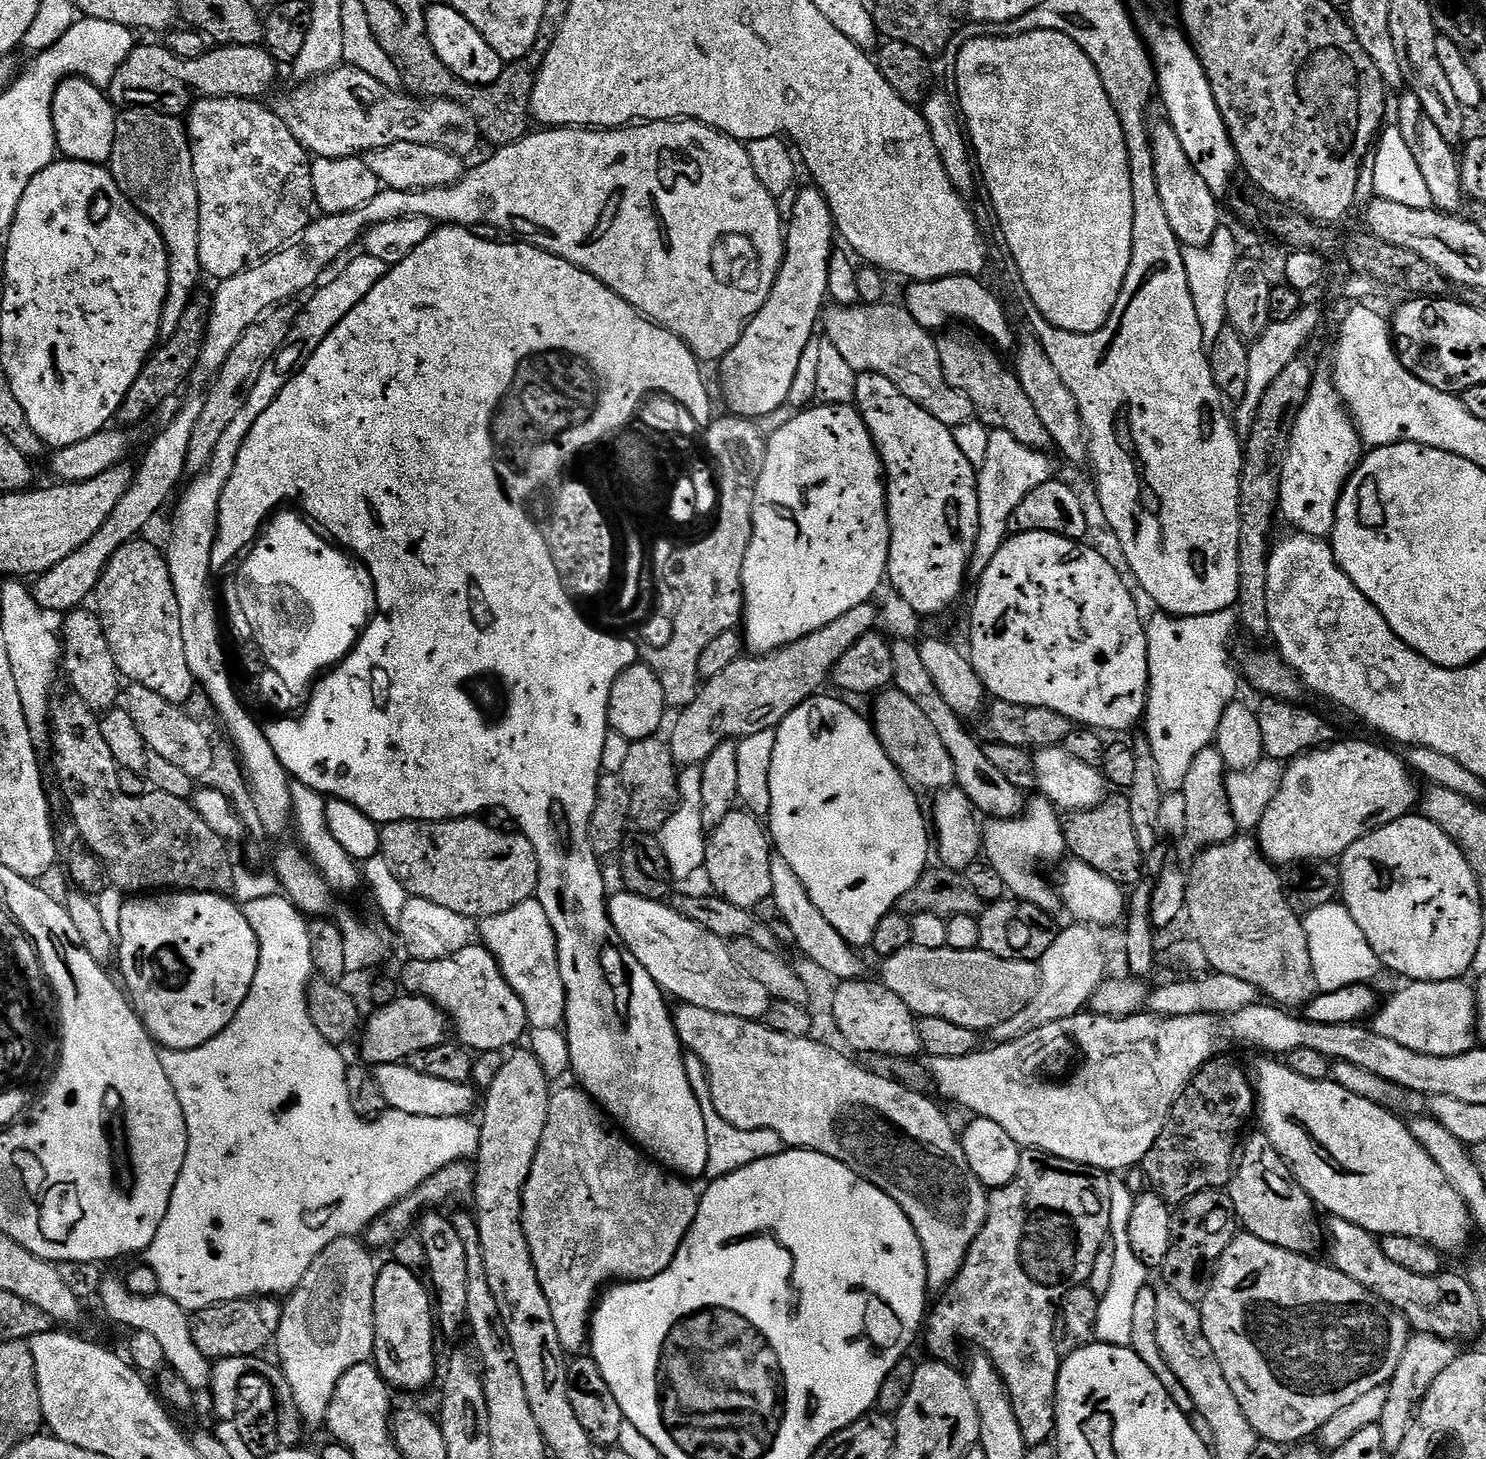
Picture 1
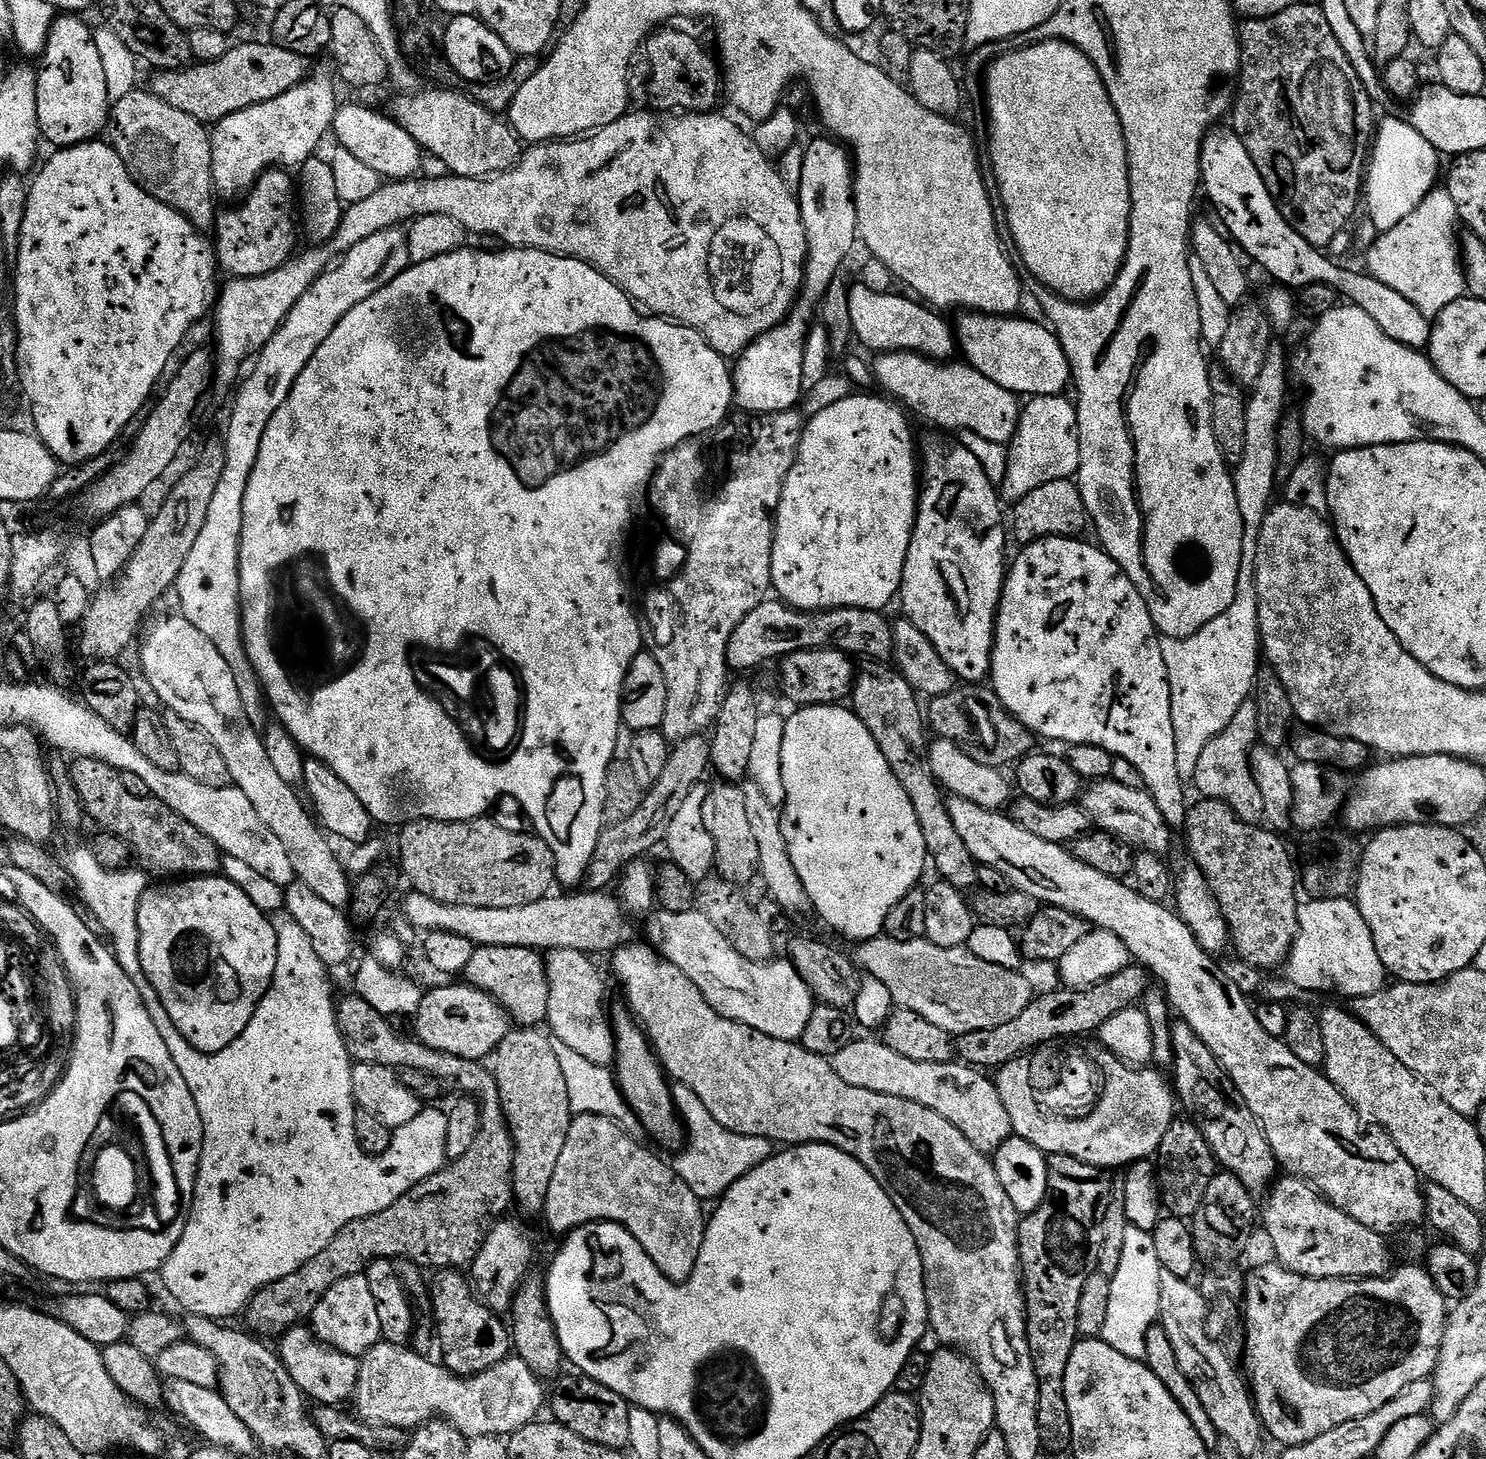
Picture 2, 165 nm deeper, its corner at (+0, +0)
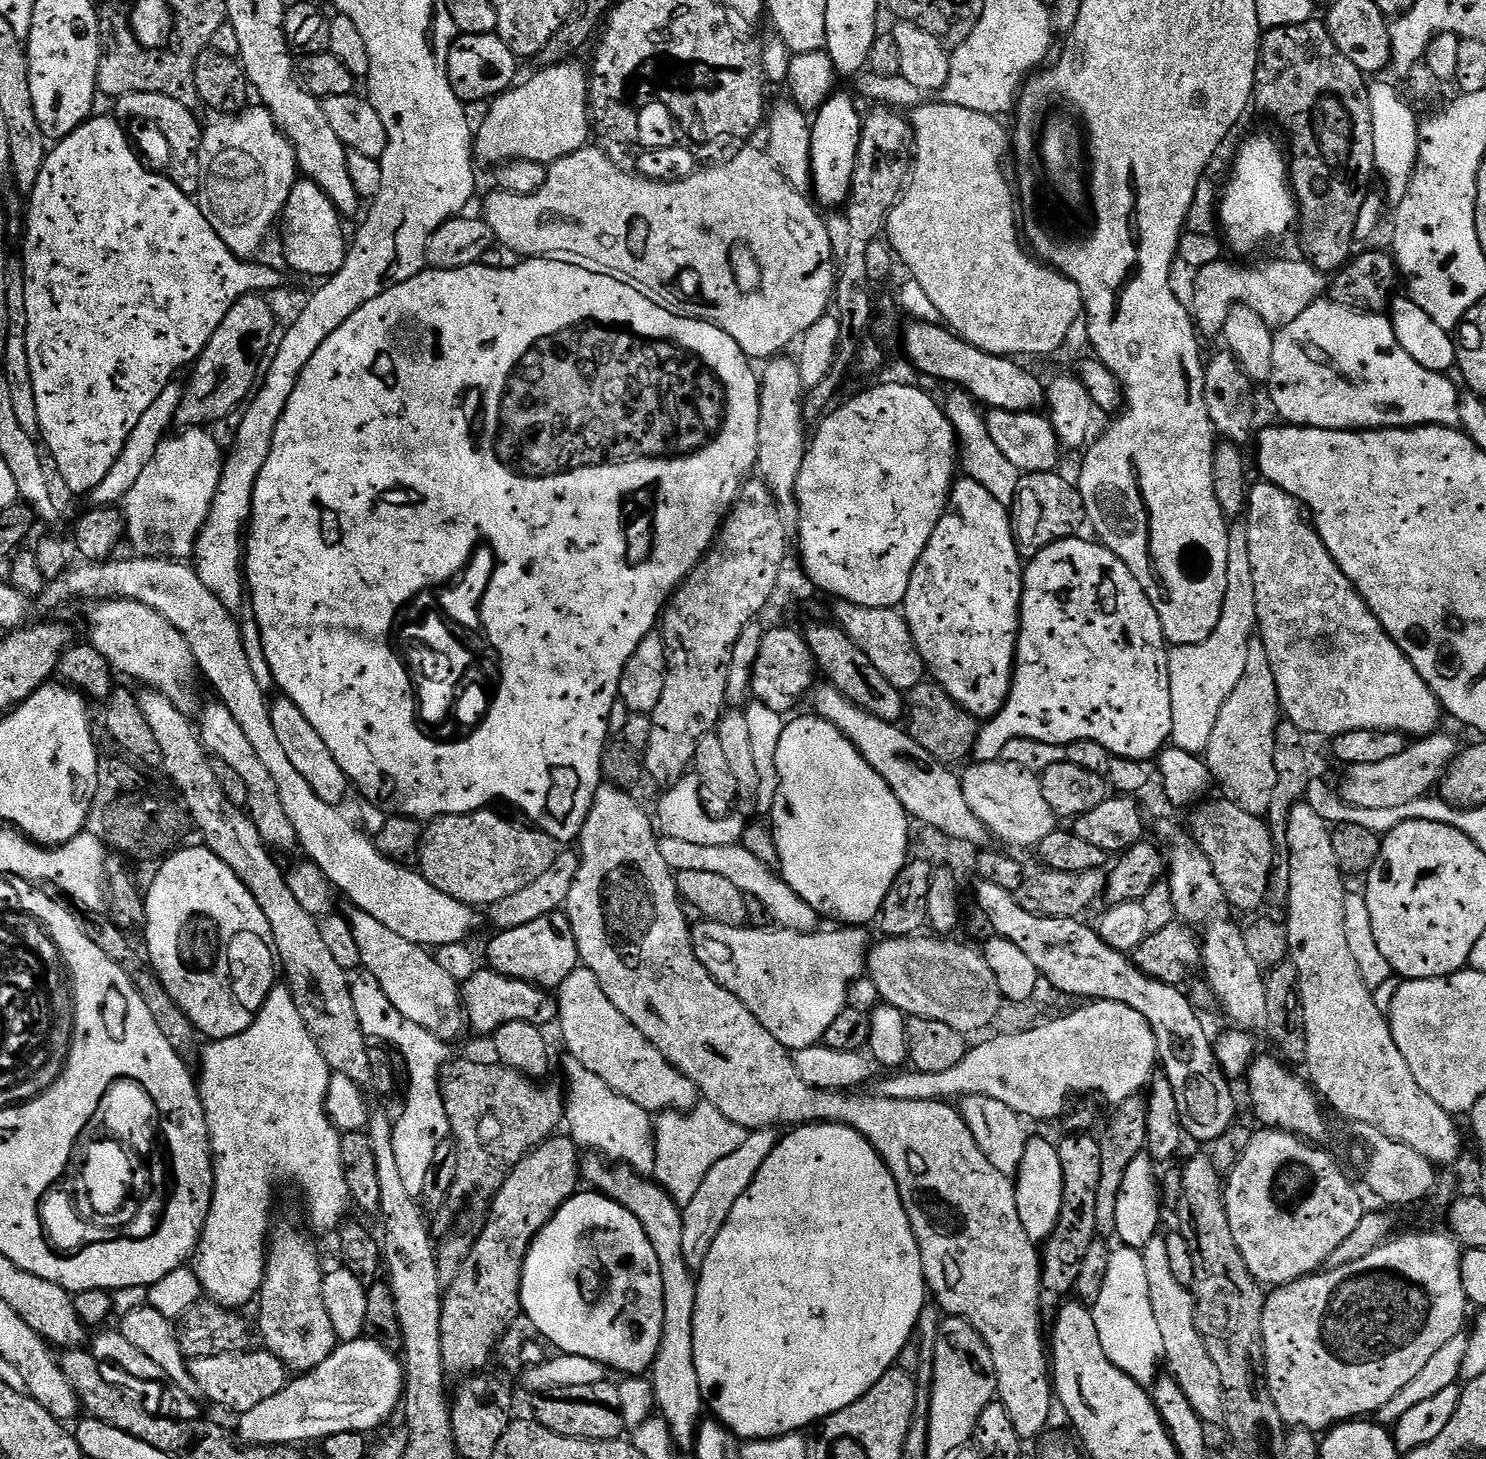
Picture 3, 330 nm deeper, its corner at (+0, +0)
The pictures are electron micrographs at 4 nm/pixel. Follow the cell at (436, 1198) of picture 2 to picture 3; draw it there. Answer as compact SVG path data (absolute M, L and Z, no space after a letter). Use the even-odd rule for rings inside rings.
M455 1060L445 1064L440 1073L440 1093L460 1152L454 1186L448 1195L449 1209L462 1207L471 1196L495 1196L502 1182L506 1182L512 1173L512 1167L544 1140L557 1135L559 1128L556 1127L566 1120L566 1096L560 1093L558 1085L537 1082L533 1077L524 1076L499 1062L479 1064L476 1060Z

